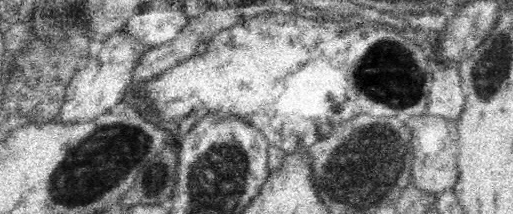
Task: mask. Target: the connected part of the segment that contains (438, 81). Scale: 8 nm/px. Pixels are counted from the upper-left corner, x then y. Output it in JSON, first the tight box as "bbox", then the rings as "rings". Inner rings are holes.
{"bbox":[427,66,466,121],"rings":[[[434,66],[433,78],[427,115],[457,121],[464,112],[466,102],[460,70],[452,66]]]}

